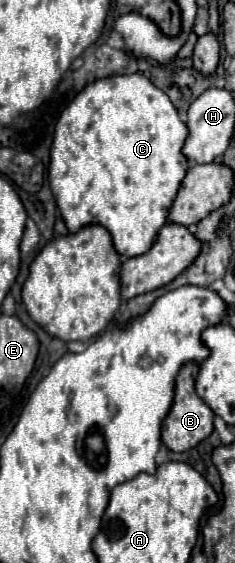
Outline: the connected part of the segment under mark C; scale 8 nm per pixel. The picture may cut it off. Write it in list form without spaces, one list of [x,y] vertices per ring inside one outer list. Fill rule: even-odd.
[[[117,75],[87,85],[63,109],[57,121],[49,163],[51,191],[69,233],[77,233],[85,225],[101,225],[113,235],[115,249],[121,257],[147,253],[167,223],[169,209],[187,173],[187,159],[183,155],[187,135],[189,129],[179,119],[169,97],[145,75]]]

